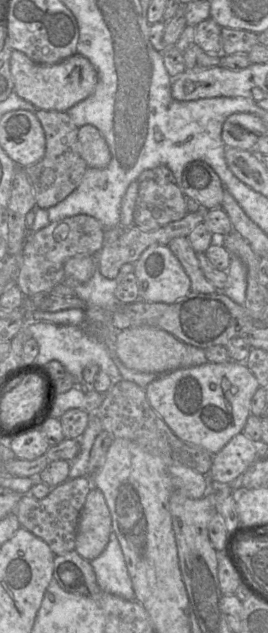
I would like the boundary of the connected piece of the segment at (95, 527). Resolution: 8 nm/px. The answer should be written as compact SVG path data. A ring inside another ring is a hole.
M92 487L80 512L75 551L84 559L97 558L106 548L112 532L112 518L101 490Z

